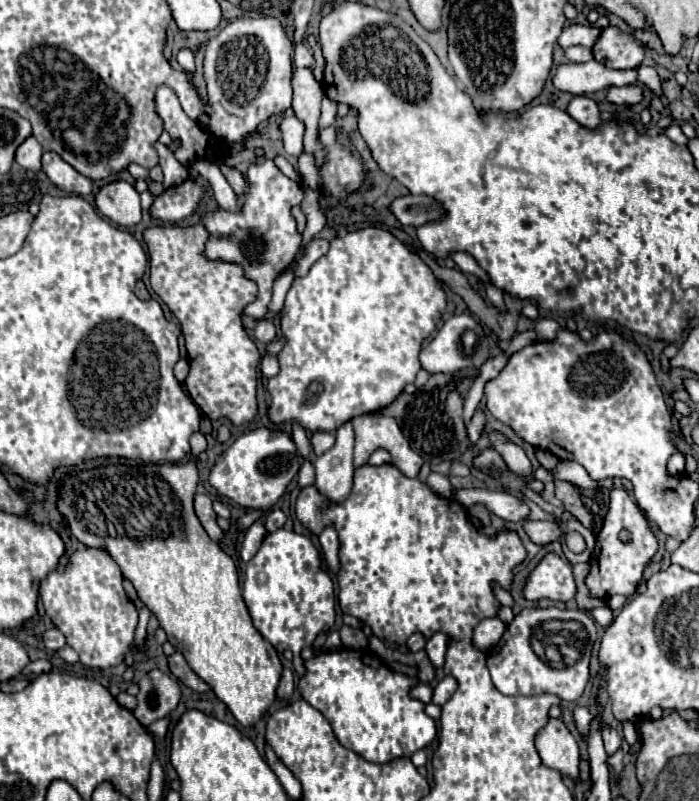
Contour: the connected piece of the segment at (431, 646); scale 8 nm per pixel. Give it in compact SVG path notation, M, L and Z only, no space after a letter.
M438 631L434 633L428 643L426 643L426 653L430 657L430 661L436 665L436 667L442 667L444 665L444 655L446 655L446 649L448 649L448 635Z

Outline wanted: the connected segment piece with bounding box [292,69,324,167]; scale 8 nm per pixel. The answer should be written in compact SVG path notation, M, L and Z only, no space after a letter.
M294 69L292 87L294 87L294 101L292 101L294 115L300 121L304 121L304 125L306 125L304 147L306 147L306 151L316 155L316 163L320 167L324 161L324 145L318 141L316 127L318 127L318 119L320 119L322 87L314 79L310 69Z

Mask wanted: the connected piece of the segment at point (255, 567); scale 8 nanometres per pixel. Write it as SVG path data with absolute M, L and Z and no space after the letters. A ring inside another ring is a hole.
M288 529L268 533L258 553L246 563L242 595L256 629L266 641L274 645L278 653L286 649L294 653L293 669L298 677L302 677L306 669L300 651L304 647L310 647L318 633L328 631L334 625L336 615L334 583L322 569L322 559L314 541L308 535L300 535ZM260 571L268 575L268 581L264 585L256 583L256 575Z

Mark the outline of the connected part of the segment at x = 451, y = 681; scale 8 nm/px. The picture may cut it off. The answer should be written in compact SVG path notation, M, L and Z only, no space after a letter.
M446 675L446 677L434 687L434 699L432 699L432 703L444 705L444 703L450 699L450 695L456 691L456 687L458 687L458 681L456 681L454 677Z

